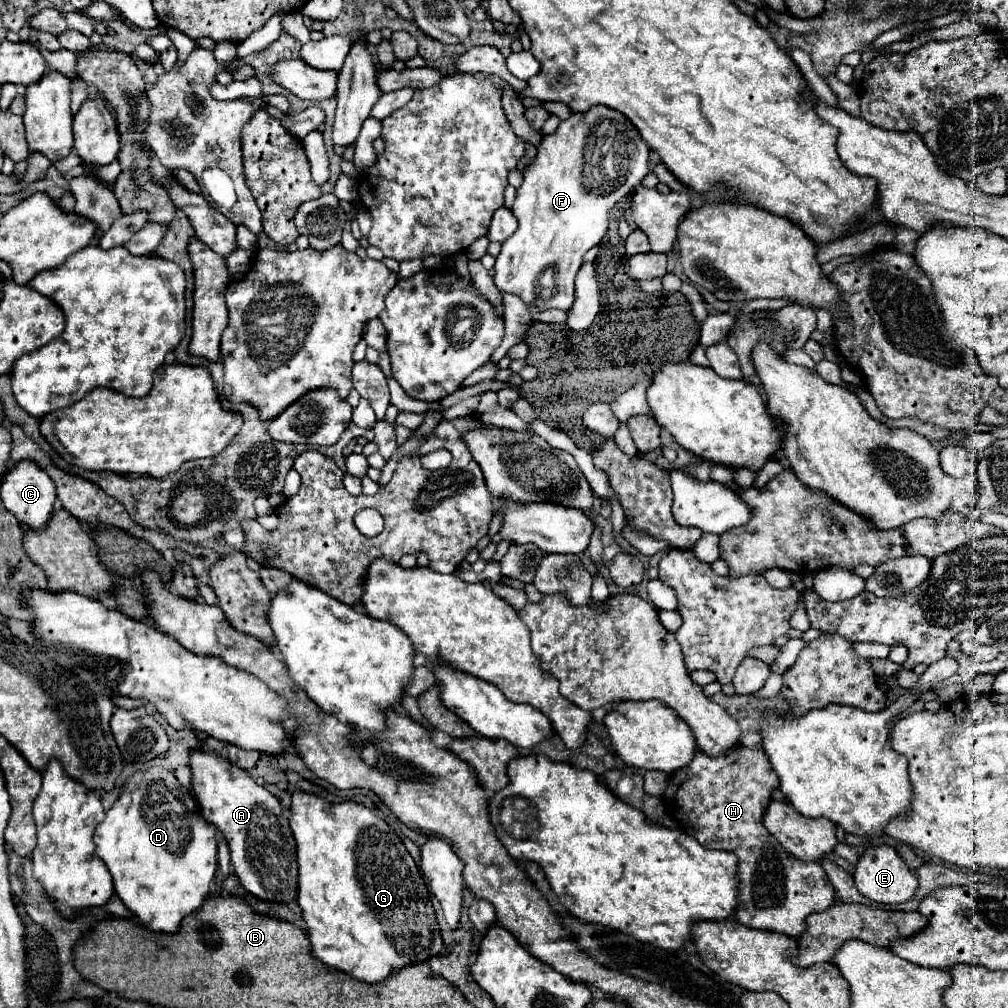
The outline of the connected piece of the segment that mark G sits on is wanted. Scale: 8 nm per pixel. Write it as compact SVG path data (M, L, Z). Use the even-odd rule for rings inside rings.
M294 793L290 827L298 847L298 905L302 907L308 923L314 957L336 971L372 985L382 983L392 971L412 963L430 961L434 955L442 953L444 943L428 887L402 839L386 825L384 819L358 803L348 801L334 805L310 793Z

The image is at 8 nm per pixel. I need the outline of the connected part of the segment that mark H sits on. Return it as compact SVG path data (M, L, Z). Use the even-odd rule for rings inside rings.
M738 747L728 755L708 757L698 751L692 763L674 773L670 777L670 785L664 793L664 803L670 815L680 823L680 827L694 835L698 843L706 849L722 849L738 855L738 875L740 875L740 905L736 911L736 919L752 929L776 931L788 937L800 937L806 931L806 917L814 911L826 911L836 903L836 891L828 881L820 863L804 863L792 857L764 827L762 817L772 801L772 791L778 789L778 775L766 759L764 751L756 751L750 747Z

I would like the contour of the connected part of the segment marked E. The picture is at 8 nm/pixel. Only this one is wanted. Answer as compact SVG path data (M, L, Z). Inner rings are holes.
M880 845L880 847L870 847L860 861L856 863L856 873L854 873L854 881L856 881L856 889L882 905L900 905L906 903L914 897L916 889L918 889L918 877L914 871L910 871L906 867L906 863L896 855L896 851L890 845Z

